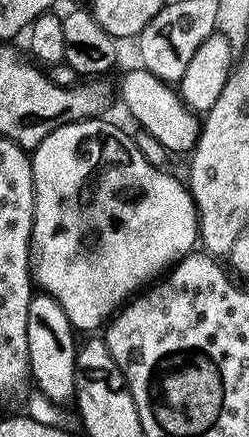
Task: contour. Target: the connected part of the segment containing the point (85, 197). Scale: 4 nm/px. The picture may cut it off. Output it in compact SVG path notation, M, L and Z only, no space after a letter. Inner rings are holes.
M107 118L78 120L72 124L57 126L57 130L53 130L53 134L49 134L49 138L45 138L45 142L38 144L30 153L31 173L35 187L34 231L37 233L37 256L38 259L40 256L41 259L48 260L51 264L55 264L59 260L60 270L67 275L67 284L61 285L54 295L57 302L61 302L61 310L65 310L65 314L69 314L69 322L72 326L80 333L87 332L83 334L94 333L91 332L94 328L102 329L148 281L158 277L164 270L170 269L178 264L183 257L189 255L199 240L199 211L195 209L195 199L191 196L188 185L184 181L182 184L177 177L170 176L162 167L151 165L135 145L134 135L130 131L122 132L117 125L110 124L109 121L103 119Z

